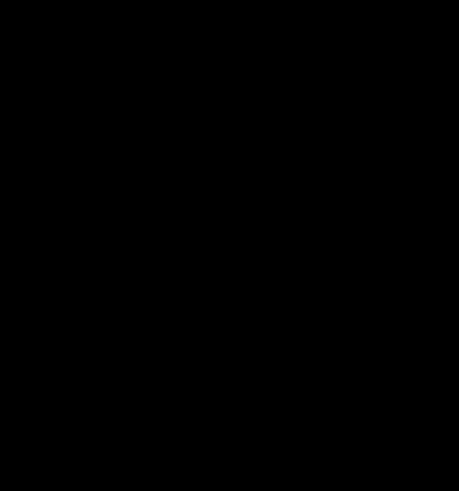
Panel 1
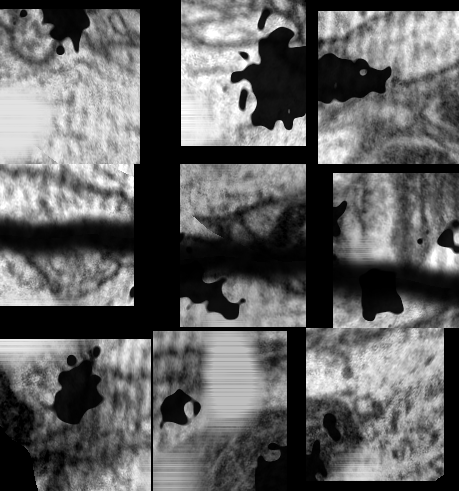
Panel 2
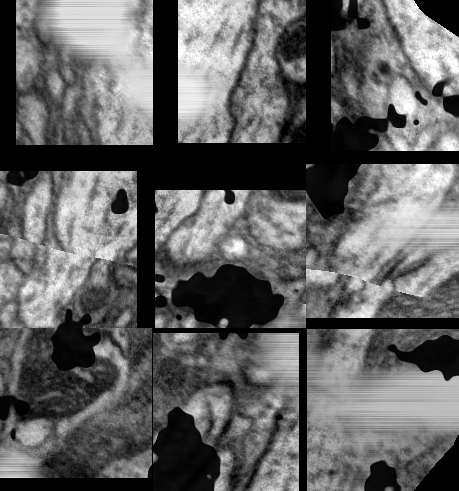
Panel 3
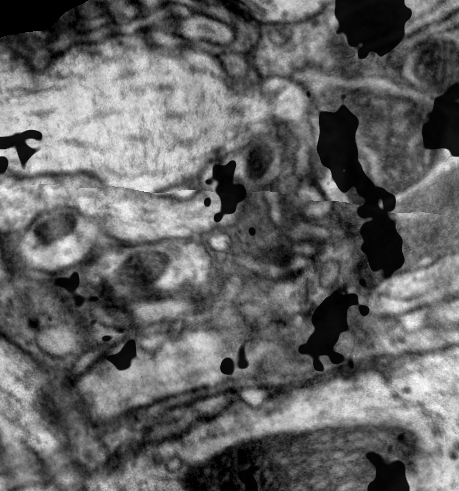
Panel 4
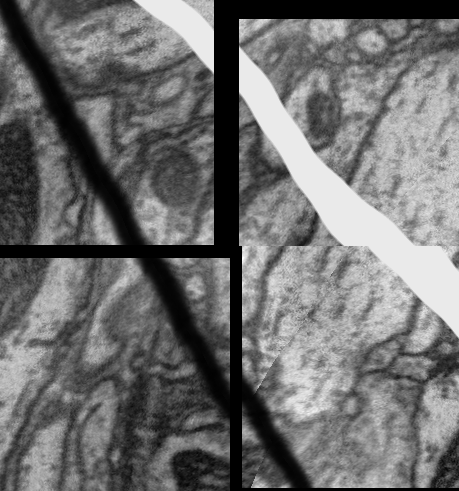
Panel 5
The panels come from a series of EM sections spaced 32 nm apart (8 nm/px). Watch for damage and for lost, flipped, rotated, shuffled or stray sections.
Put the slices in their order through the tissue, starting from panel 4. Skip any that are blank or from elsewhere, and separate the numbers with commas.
4, 3, 5, 2

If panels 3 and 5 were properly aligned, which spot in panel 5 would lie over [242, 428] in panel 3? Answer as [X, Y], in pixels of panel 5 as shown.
[66, 402]

